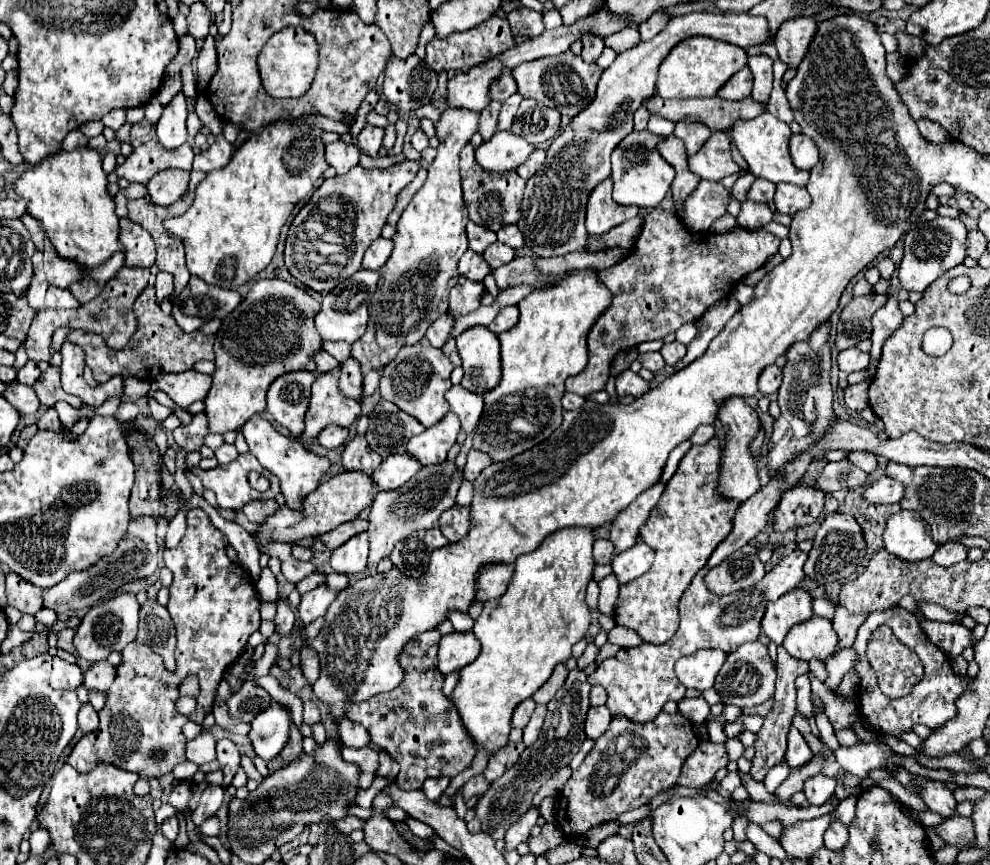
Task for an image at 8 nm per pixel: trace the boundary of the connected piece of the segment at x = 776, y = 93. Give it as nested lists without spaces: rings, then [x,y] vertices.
[[[780,59],[774,61],[774,89],[772,89],[772,95],[770,95],[770,101],[768,101],[766,109],[764,109],[764,113],[780,117],[784,123],[792,123],[794,115],[792,115],[792,109],[790,109],[790,105],[786,101],[784,89],[782,89],[782,75],[784,75],[786,69],[788,69],[786,63],[782,63]]]

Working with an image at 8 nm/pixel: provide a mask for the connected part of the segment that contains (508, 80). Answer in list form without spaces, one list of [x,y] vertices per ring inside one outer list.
[[[506,69],[500,79],[490,87],[490,99],[496,99],[500,103],[504,103],[510,95],[516,93],[516,81],[512,77],[512,73]]]

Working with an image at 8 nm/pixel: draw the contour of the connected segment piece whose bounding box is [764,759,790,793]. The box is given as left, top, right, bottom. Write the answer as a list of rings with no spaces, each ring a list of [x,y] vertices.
[[[784,759],[776,767],[772,767],[770,773],[764,779],[764,785],[766,785],[768,793],[774,793],[778,789],[778,785],[788,777],[788,773],[790,773],[790,767],[788,767],[788,763]]]

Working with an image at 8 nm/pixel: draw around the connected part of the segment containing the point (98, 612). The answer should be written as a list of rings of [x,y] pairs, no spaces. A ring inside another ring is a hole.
[[[132,593],[116,595],[96,607],[92,607],[86,613],[86,617],[82,619],[82,623],[74,635],[74,647],[78,651],[78,657],[94,663],[94,661],[106,659],[112,651],[122,651],[128,643],[132,643],[136,639],[138,609],[140,609],[140,605],[136,601],[136,595],[132,595]]]

